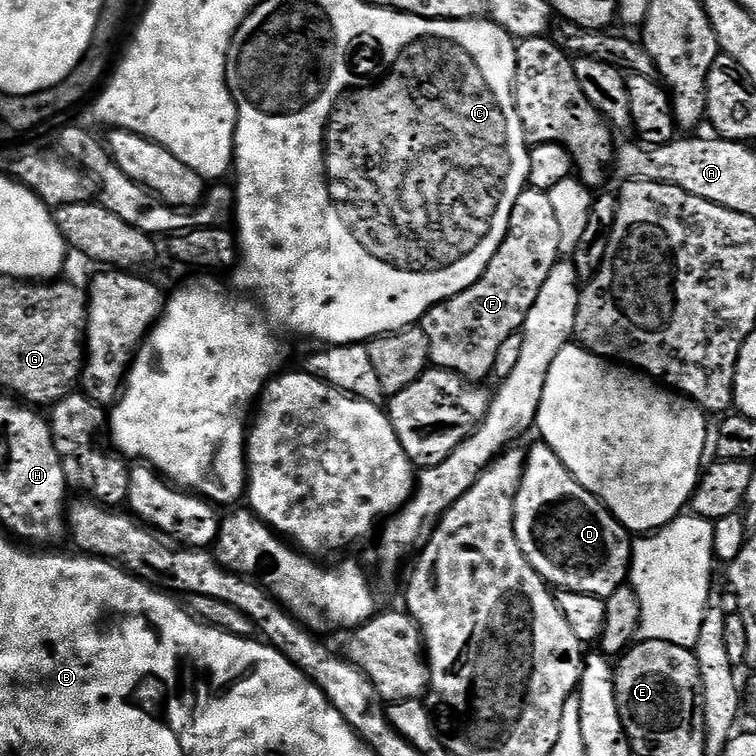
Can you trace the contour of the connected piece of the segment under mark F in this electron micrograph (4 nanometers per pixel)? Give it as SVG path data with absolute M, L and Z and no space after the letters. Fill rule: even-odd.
M529 186L522 194L518 194L518 202L514 202L510 226L506 230L506 238L502 238L502 246L498 246L498 254L490 258L482 278L478 278L474 286L462 290L462 294L454 294L454 298L436 304L420 320L418 327L424 331L430 342L431 363L435 367L458 374L464 380L484 382L484 379L489 379L495 370L498 350L504 345L506 338L523 329L526 314L530 314L530 306L534 306L538 290L542 290L542 282L546 282L547 275L561 256L554 206L546 192Z

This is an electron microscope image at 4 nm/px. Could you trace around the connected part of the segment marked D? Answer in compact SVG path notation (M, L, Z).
M536 442L536 445L534 445L532 449L530 447L527 449L524 462L524 474L522 476L522 482L518 486L518 494L515 498L514 534L518 538L518 546L522 546L522 554L526 554L530 566L534 566L536 573L538 573L543 580L547 580L553 589L607 598L610 594L614 594L614 590L625 587L632 570L633 537L627 528L624 528L616 521L612 511L594 494L590 494L590 490L586 490L586 486L582 486L582 482L578 482L578 478L574 478L574 474L570 474L570 470L566 470L566 466L562 466L562 458L558 458L558 454L554 454L554 450L550 450L548 444Z

